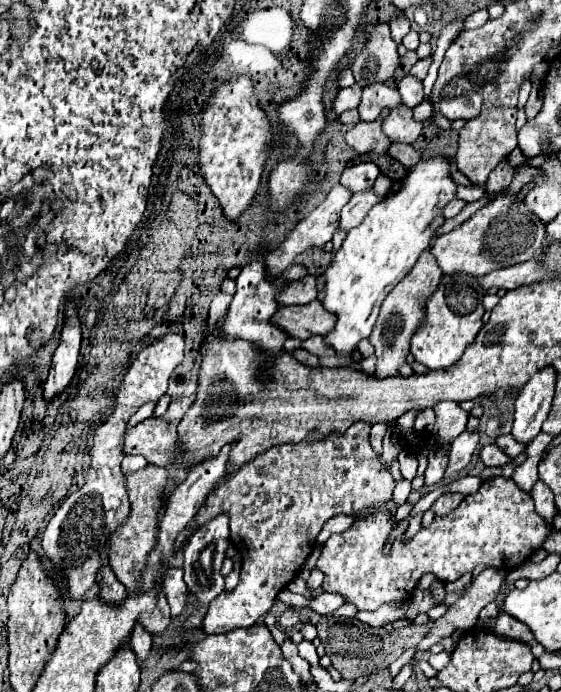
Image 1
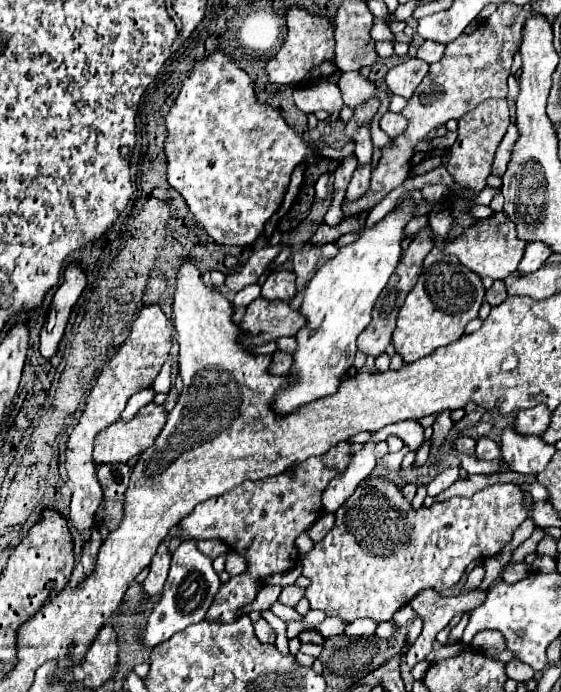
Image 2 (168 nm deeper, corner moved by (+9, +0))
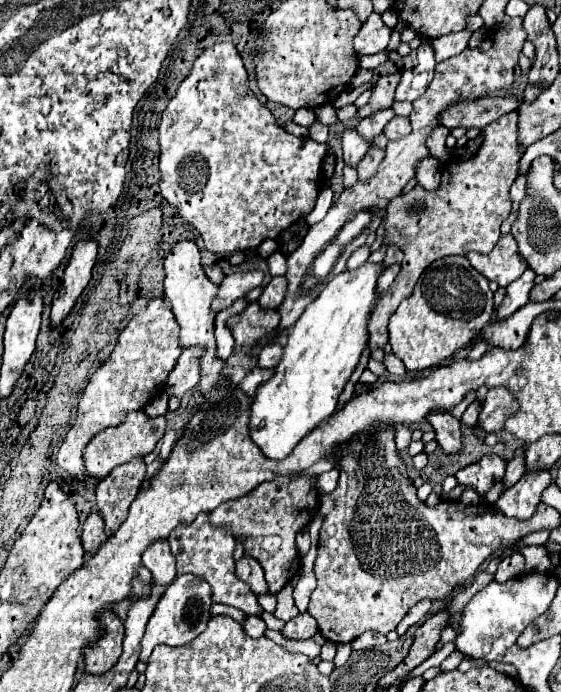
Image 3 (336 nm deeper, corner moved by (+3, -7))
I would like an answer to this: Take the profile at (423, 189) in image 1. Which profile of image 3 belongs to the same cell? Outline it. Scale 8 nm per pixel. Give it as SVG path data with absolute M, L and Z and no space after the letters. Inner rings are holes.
M365 262L357 270L345 270L333 276L297 324L289 328L275 374L257 388L249 414L249 436L265 458L287 458L307 434L335 412L337 398L367 344L367 322L379 300L375 282L383 270L383 264Z

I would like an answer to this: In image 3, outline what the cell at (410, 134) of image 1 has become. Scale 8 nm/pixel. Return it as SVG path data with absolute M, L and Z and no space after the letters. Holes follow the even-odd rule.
M395 116L393 120L387 122L387 126L385 126L383 132L385 132L385 136L387 136L389 140L399 140L401 136L407 136L407 134L411 132L411 124L409 124L409 120L403 118L403 116Z

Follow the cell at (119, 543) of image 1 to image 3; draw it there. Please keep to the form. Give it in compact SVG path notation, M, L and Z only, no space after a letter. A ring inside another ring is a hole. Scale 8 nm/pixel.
M133 458L115 468L97 486L97 506L105 520L105 530L113 534L125 520L131 502L135 500L141 482L145 480L143 458Z

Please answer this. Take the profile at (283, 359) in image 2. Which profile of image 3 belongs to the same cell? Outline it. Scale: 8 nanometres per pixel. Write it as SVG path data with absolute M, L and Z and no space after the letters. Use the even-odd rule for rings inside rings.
M253 368L253 370L249 370L247 372L247 376L239 382L239 388L247 394L247 396L255 396L255 388L261 384L261 382L265 382L265 380L269 380L269 376L273 376L273 370L269 368L269 370L263 370L263 368Z

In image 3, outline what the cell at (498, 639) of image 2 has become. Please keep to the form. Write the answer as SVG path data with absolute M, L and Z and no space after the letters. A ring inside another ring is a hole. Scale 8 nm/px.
M456 649L441 663L440 668L442 671L453 671L464 659L465 655Z

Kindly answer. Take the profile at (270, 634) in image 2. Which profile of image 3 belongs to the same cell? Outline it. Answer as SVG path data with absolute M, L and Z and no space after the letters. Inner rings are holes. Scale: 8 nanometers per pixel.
M247 616L243 620L243 630L251 636L251 638L261 638L263 632L265 632L265 622L259 620L259 616Z

